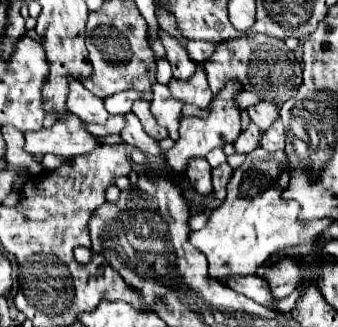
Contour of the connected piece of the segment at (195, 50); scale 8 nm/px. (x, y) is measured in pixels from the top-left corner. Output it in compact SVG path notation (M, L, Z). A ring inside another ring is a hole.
M191 40L191 42L187 42L187 52L189 52L189 58L193 62L209 60L209 56L213 56L215 50L217 50L217 44L213 44L209 40Z

